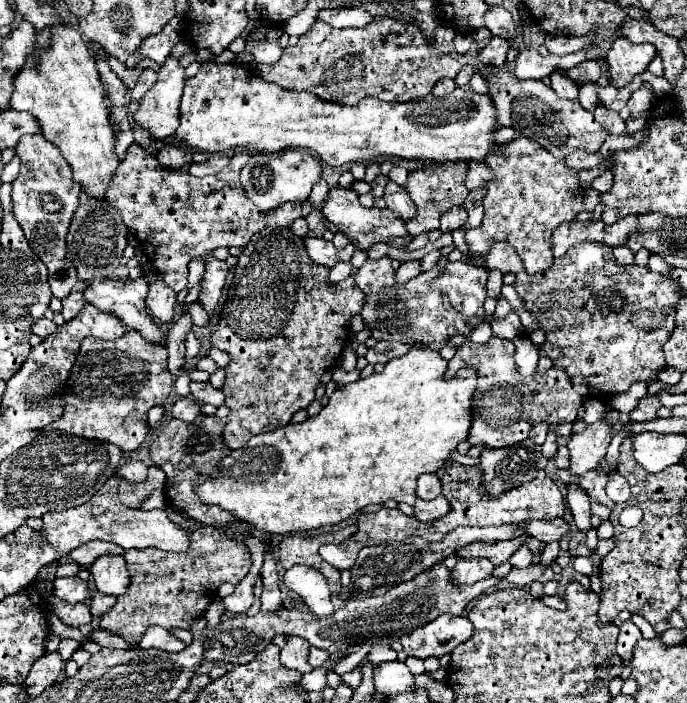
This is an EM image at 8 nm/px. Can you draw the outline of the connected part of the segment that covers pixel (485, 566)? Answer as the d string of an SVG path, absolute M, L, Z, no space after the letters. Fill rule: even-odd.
M459 559L457 567L451 571L451 581L455 581L455 585L473 585L481 579L491 577L493 573L493 563L487 559Z

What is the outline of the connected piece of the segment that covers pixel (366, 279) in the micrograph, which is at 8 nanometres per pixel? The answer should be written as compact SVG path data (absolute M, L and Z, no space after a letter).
M367 257L355 273L355 287L367 295L359 315L365 327L371 329L371 337L377 341L401 341L407 345L421 343L439 351L451 337L469 337L471 331L483 323L487 269L455 261L447 263L443 273L439 273L439 267L433 267L431 271L409 279L401 287L395 287L395 269L391 263L383 267L377 267L377 263L379 261Z

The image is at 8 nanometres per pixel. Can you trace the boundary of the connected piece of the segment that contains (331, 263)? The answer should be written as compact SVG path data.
M307 237L305 249L307 249L307 255L313 263L323 265L327 269L335 267L339 261L349 261L355 251L353 245L347 245L345 249L337 249L331 241L325 241L323 237Z

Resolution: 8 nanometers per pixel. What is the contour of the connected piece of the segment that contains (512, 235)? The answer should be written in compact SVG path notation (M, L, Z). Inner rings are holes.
M517 137L503 145L499 155L491 155L485 163L495 171L495 179L489 183L483 207L483 223L477 229L465 229L469 241L469 253L485 259L493 243L509 243L529 275L543 273L553 263L551 255L551 231L563 221L575 221L583 207L583 189L579 185L579 173L565 165L565 159L557 159L547 149L537 147L527 137Z

